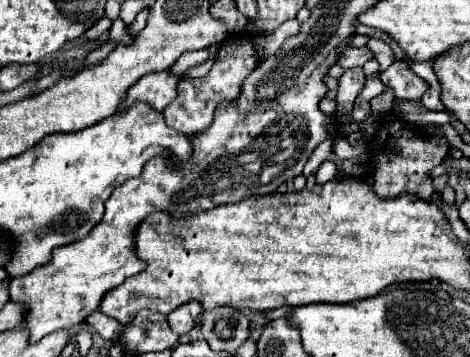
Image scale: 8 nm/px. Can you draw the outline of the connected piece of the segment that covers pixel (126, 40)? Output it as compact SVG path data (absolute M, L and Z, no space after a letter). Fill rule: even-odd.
M116 18L110 28L110 40L118 42L118 44L132 44L134 38L130 34L126 34L126 30L128 30L128 26L120 18Z

